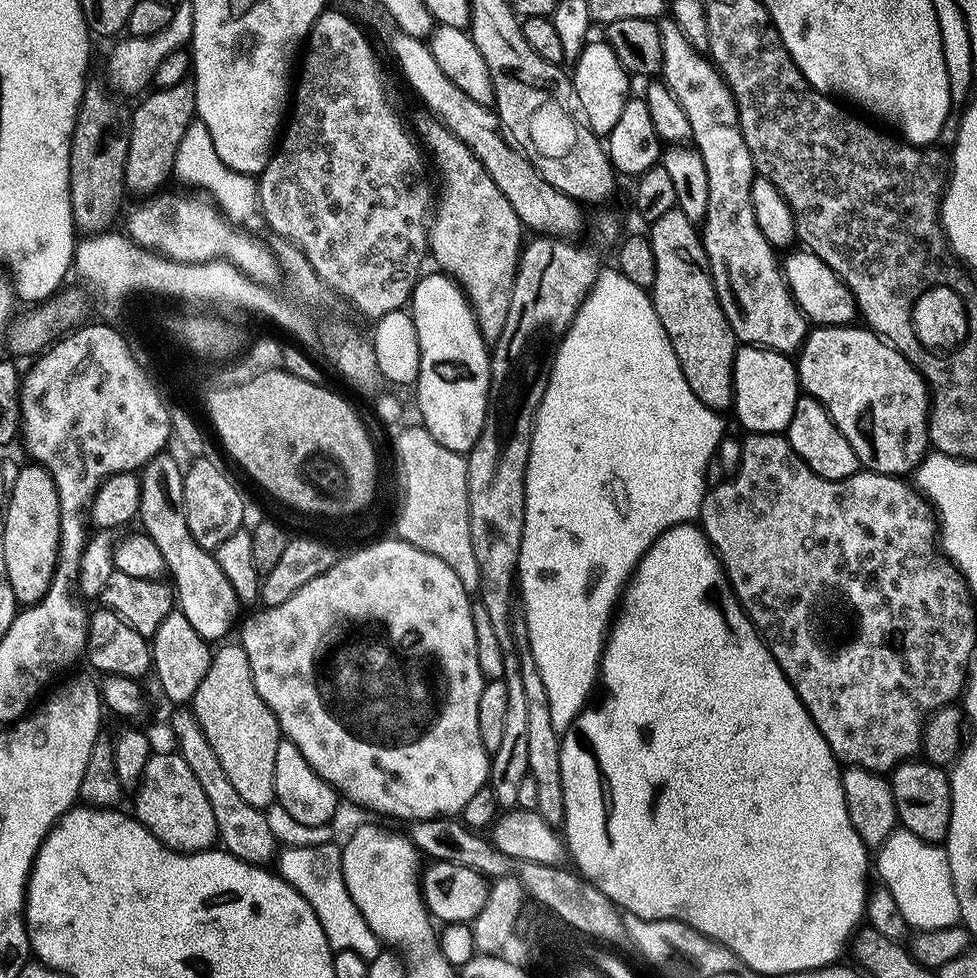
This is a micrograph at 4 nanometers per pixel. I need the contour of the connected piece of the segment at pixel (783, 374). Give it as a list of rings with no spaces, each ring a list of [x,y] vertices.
[[[755,344],[737,347],[734,358],[734,386],[731,411],[744,427],[745,433],[787,433],[794,406],[800,401],[802,389],[796,377],[796,366],[791,355],[776,352],[773,348],[757,348]]]

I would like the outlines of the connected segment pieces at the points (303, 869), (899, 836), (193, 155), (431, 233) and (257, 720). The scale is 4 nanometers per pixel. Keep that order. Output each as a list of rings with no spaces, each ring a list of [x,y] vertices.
[[[334,842],[318,846],[285,847],[279,851],[276,868],[279,875],[306,898],[314,914],[318,915],[318,922],[322,930],[326,931],[327,941],[333,951],[353,950],[354,954],[361,955],[364,960],[373,960],[382,951],[382,943],[375,936],[374,930],[370,930],[346,888],[341,854],[341,847]]]
[[[898,828],[877,849],[874,866],[891,892],[896,904],[911,929],[951,928],[960,920],[959,893],[954,890],[947,851],[918,838],[911,832]]]
[[[193,122],[186,134],[182,134],[182,146],[178,146],[174,176],[182,183],[189,184],[192,187],[189,189],[199,190],[207,196],[233,222],[244,222],[240,220],[248,220],[252,215],[257,215],[260,202],[257,181],[244,172],[226,166],[226,162],[218,158],[218,150],[214,150],[210,130],[206,130],[204,124]]]
[[[429,118],[420,124],[419,139],[422,141],[423,147],[426,149],[427,155],[432,155],[431,167],[436,167],[436,172],[440,175],[440,192],[438,188],[438,199],[434,204],[434,216],[436,212],[436,221],[427,225],[426,231],[428,233],[428,251],[431,259],[436,259],[435,266],[445,276],[451,277],[460,285],[461,291],[464,292],[465,298],[468,300],[469,306],[472,308],[473,316],[476,319],[478,330],[481,332],[481,338],[488,346],[495,345],[496,340],[502,334],[502,330],[506,326],[506,314],[510,311],[510,294],[514,286],[514,278],[516,277],[516,267],[520,264],[520,254],[522,245],[526,240],[526,229],[520,223],[518,214],[514,214],[514,206],[510,206],[510,202],[506,202],[506,194],[502,194],[502,190],[498,190],[498,186],[494,186],[494,178],[490,178],[490,174],[486,174],[486,166],[482,166],[482,162],[478,162],[478,158],[470,150],[470,146],[466,146],[466,142],[462,142],[454,135],[447,126],[441,124],[436,118]]]
[[[239,642],[228,643],[221,643],[213,651],[210,670],[206,670],[202,686],[198,686],[190,701],[190,711],[202,726],[202,734],[206,734],[206,742],[210,742],[210,750],[214,750],[234,790],[238,790],[250,806],[267,810],[276,799],[275,758],[282,739],[280,723],[254,686],[246,650]]]

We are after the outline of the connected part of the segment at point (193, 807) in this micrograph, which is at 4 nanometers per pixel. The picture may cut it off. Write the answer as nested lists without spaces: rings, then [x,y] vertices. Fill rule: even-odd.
[[[153,751],[142,770],[136,791],[134,818],[151,836],[157,836],[168,848],[178,852],[206,852],[217,843],[214,810],[202,791],[198,778],[186,766],[179,751]]]

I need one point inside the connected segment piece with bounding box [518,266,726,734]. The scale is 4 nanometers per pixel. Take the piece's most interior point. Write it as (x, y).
(620, 447)

